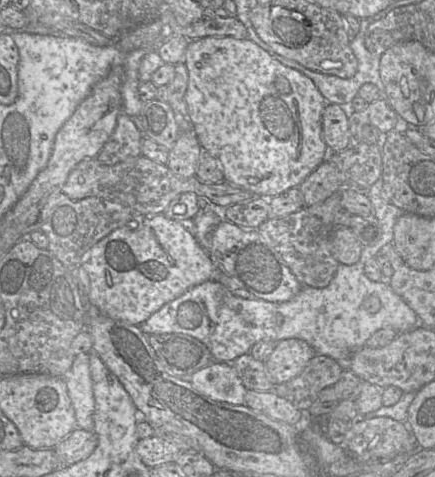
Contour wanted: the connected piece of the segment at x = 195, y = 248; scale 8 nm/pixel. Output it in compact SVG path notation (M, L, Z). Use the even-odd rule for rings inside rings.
M164 214L134 217L128 226L117 228L98 241L80 264L90 282L88 305L113 320L136 326L140 326L165 304L206 281L219 282L244 299L259 299L247 291L239 280L226 275L180 221L168 219Z

